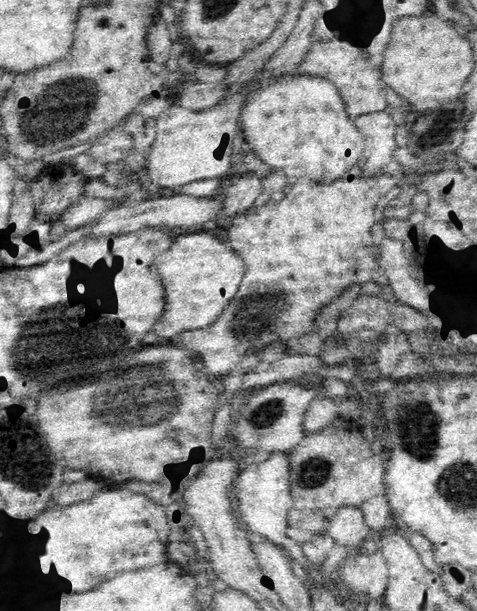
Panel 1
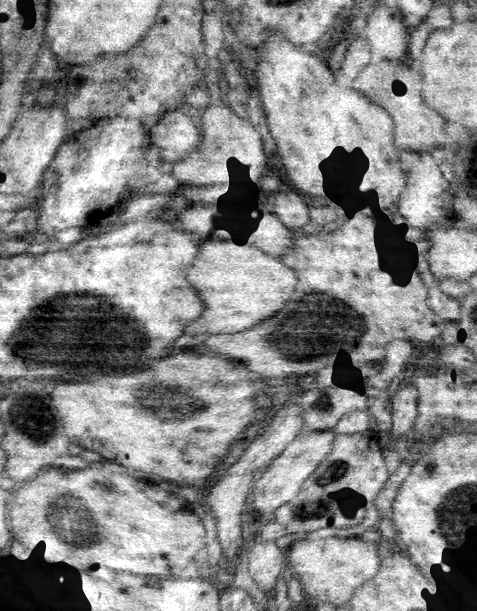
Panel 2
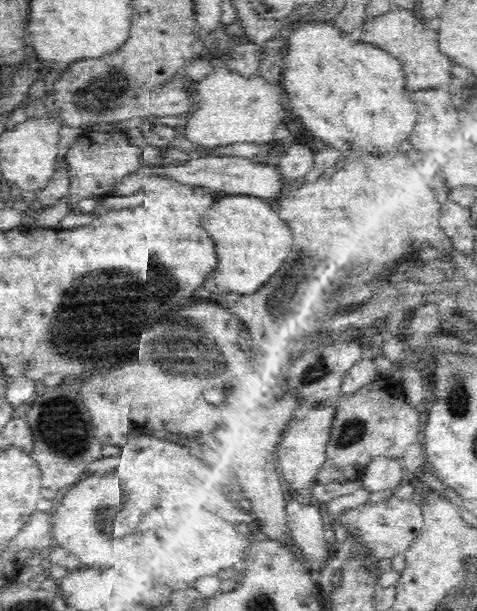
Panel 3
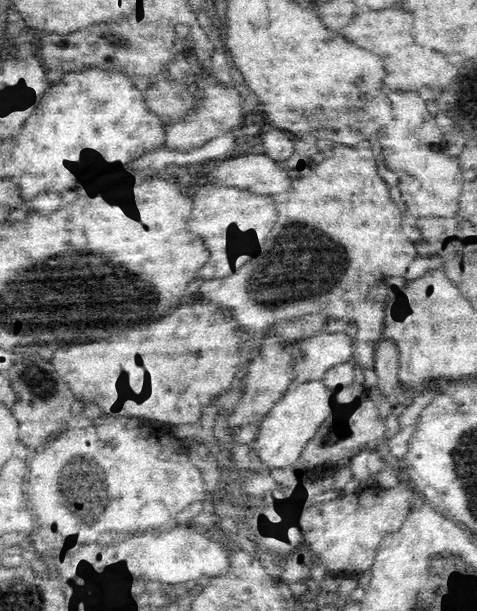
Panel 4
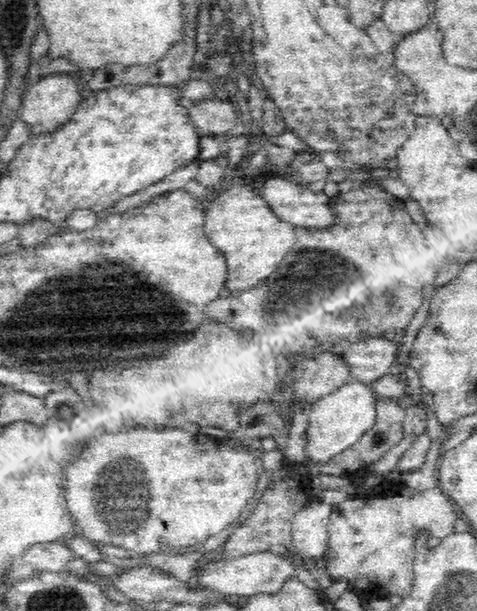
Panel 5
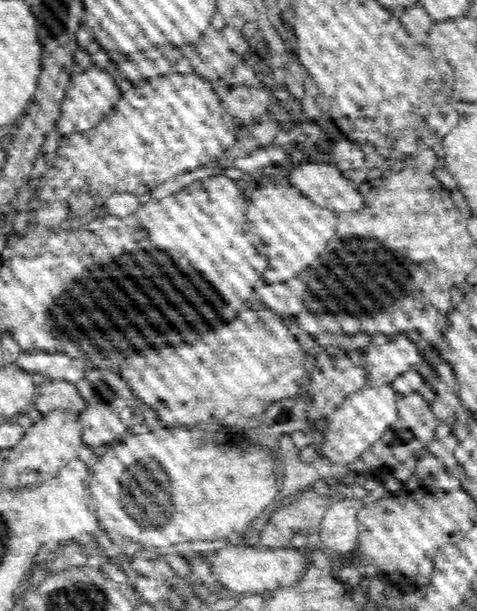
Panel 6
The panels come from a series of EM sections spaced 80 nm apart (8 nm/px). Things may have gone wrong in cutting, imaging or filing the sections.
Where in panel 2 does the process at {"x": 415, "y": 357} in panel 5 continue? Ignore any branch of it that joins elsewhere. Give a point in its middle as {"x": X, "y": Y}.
{"x": 462, "y": 393}

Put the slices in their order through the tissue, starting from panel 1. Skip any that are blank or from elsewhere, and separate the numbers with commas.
1, 3, 2, 4, 6, 5

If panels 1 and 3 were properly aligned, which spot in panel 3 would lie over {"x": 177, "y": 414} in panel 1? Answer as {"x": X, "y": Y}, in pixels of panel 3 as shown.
{"x": 218, "y": 378}

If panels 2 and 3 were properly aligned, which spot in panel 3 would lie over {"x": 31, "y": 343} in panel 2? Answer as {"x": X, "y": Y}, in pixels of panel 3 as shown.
{"x": 57, "y": 338}

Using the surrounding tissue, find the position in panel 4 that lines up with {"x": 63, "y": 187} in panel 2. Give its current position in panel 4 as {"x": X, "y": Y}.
{"x": 48, "y": 140}

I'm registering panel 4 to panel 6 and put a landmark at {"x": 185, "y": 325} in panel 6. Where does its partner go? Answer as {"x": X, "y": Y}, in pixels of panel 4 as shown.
{"x": 119, "y": 322}

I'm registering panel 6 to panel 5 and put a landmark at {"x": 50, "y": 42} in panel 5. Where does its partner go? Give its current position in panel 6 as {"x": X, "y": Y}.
{"x": 92, "y": 29}

